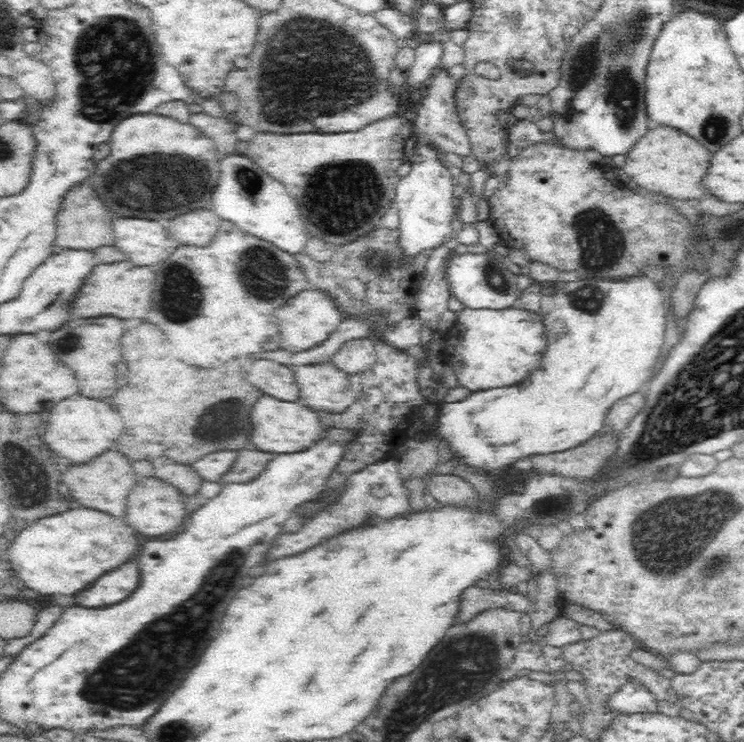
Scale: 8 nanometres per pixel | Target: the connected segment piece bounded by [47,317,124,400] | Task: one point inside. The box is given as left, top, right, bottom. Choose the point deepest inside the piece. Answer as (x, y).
(93, 360)

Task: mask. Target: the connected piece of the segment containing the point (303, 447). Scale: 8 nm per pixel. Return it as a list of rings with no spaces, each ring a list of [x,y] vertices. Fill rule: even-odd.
[[[260,396],[258,402],[250,410],[250,422],[252,422],[252,432],[248,446],[262,453],[270,454],[296,454],[309,450],[314,446],[314,442],[320,438],[320,420],[316,412],[312,412],[310,407],[302,406],[297,402],[280,402],[270,396]]]

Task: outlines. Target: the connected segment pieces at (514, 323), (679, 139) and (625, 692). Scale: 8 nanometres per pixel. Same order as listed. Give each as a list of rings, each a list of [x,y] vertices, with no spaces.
[[[508,307],[500,310],[464,308],[457,312],[457,316],[458,320],[456,319],[454,326],[452,325],[452,334],[454,334],[454,336],[458,336],[458,344],[460,344],[460,346],[456,346],[456,348],[452,348],[452,346],[450,346],[448,350],[452,352],[452,355],[450,355],[450,364],[452,364],[452,368],[456,370],[456,376],[458,376],[458,380],[460,380],[460,384],[462,384],[462,386],[466,386],[466,388],[468,388],[468,390],[472,390],[472,392],[478,392],[478,390],[488,390],[488,388],[500,388],[500,386],[512,386],[512,384],[518,384],[518,382],[526,380],[526,378],[530,376],[530,372],[538,370],[538,366],[540,366],[540,360],[542,360],[542,356],[544,356],[544,352],[546,352],[544,318],[542,318],[540,314],[536,314],[536,312],[530,312],[530,310],[525,310],[520,307]]]
[[[656,126],[638,140],[630,154],[626,154],[623,169],[644,189],[668,192],[673,199],[698,198],[702,196],[702,186],[698,186],[698,182],[702,180],[702,174],[706,174],[708,160],[710,152],[692,136],[672,126]]]
[[[626,683],[609,702],[614,709],[626,714],[636,710],[657,710],[656,703],[654,695],[638,683]]]

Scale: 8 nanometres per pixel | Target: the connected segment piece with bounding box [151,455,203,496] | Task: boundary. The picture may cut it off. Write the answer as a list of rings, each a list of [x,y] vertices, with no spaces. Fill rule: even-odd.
[[[162,456],[158,459],[151,459],[152,471],[154,477],[162,479],[167,483],[176,486],[178,490],[182,490],[182,495],[197,496],[196,490],[199,491],[202,484],[202,478],[196,476],[191,466],[184,464],[176,464],[170,460],[171,456]],[[154,460],[154,462],[152,462]],[[196,492],[196,494],[194,494]]]

